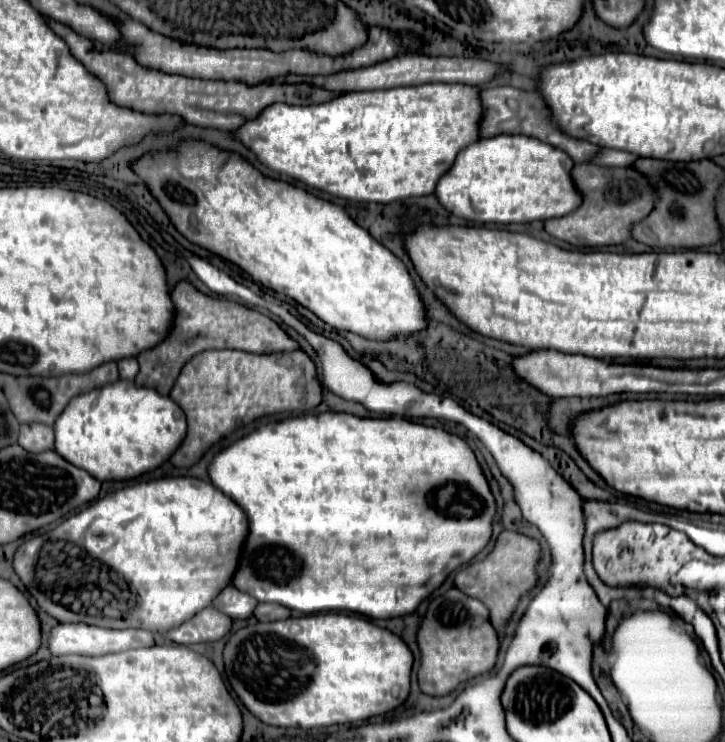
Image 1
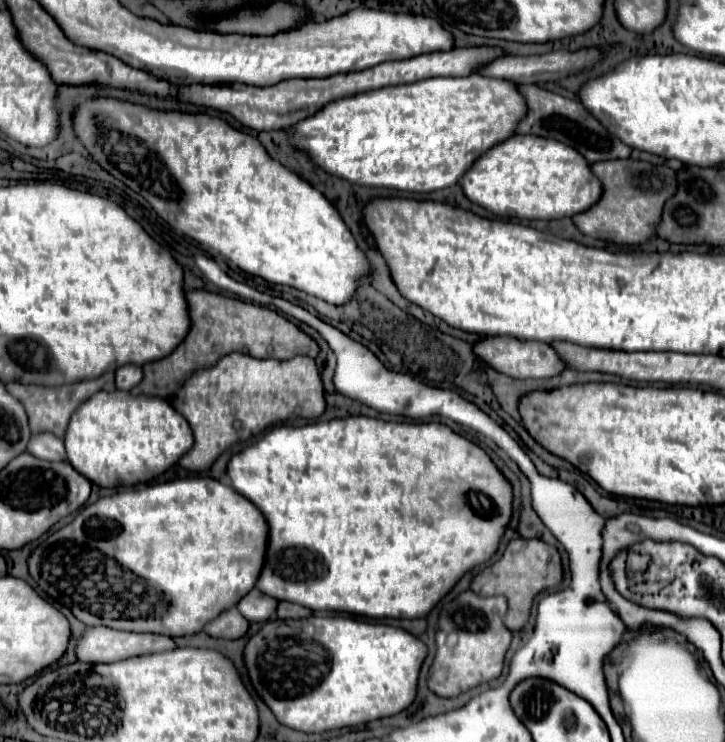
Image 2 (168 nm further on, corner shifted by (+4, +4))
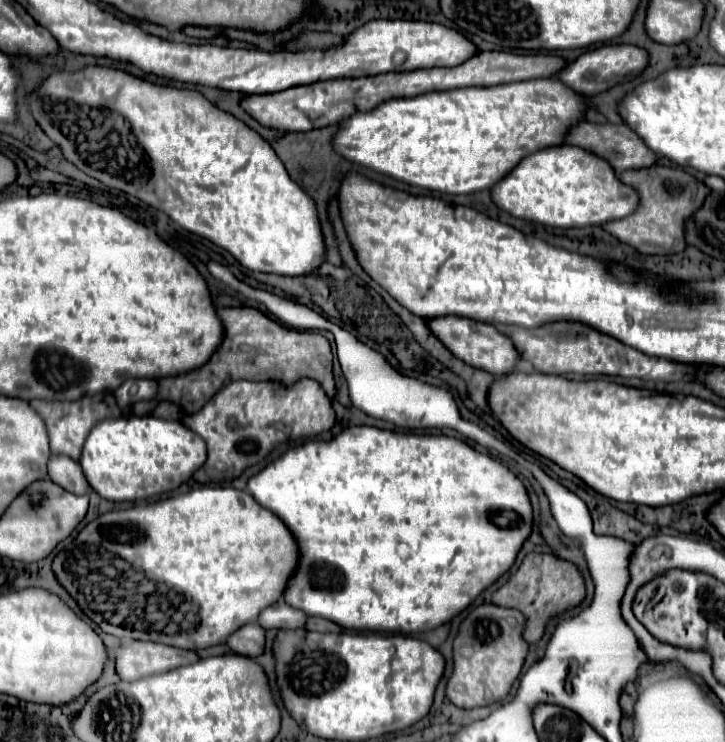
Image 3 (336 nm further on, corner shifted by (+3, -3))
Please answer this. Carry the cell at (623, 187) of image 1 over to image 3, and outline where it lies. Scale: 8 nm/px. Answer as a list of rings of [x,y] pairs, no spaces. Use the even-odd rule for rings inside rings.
[[[661,165],[623,171],[619,175],[619,181],[633,187],[639,193],[639,207],[629,217],[623,217],[617,221],[607,221],[601,227],[607,233],[611,233],[615,239],[619,239],[621,243],[631,245],[633,249],[637,249],[639,253],[645,253],[645,255],[669,255],[675,251],[675,243],[677,243],[677,251],[683,251],[683,247],[685,247],[683,219],[687,219],[687,215],[695,213],[699,209],[699,201],[705,199],[709,189],[703,185],[703,181],[699,181],[697,177],[693,177],[681,169],[661,167]]]

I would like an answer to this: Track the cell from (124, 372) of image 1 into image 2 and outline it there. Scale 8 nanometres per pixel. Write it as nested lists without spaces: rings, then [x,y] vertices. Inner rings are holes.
[[[128,364],[116,370],[116,388],[122,388],[124,392],[132,390],[136,384],[140,384],[142,380],[142,368]]]

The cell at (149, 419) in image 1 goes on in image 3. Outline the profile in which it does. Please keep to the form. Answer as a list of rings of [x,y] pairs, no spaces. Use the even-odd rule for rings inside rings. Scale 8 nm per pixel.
[[[119,417],[119,419],[103,419],[99,421],[91,433],[85,439],[79,465],[83,469],[83,475],[93,491],[97,491],[103,499],[109,501],[139,501],[149,499],[161,493],[169,493],[177,489],[183,481],[187,481],[193,471],[203,465],[203,459],[207,459],[205,443],[183,423],[179,421],[165,421],[157,417]]]

